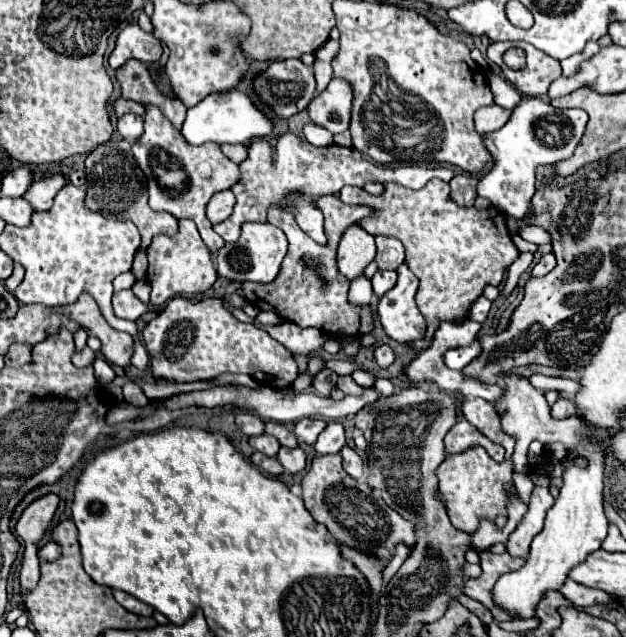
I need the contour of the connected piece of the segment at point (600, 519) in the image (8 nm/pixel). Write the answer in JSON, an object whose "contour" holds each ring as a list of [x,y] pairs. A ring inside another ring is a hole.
{"contour":[[[582,436],[582,440],[566,450],[564,484],[554,506],[546,514],[544,530],[532,540],[526,564],[518,572],[504,574],[494,586],[494,602],[508,612],[514,612],[522,620],[534,618],[534,608],[542,600],[546,590],[558,590],[568,578],[568,570],[586,560],[588,554],[596,552],[606,538],[608,518],[604,514],[604,468],[608,456],[608,442]],[[574,458],[584,458],[588,466],[576,466]]]}

